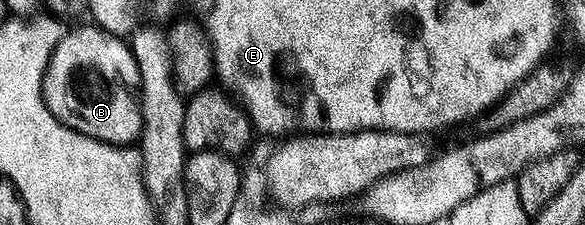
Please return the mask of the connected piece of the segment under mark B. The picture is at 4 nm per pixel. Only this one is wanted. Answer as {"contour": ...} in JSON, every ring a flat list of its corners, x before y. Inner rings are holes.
{"contour":[[94,24,88,26,79,26,76,30,68,29,64,33,61,41,53,48,51,59,47,65,47,70,43,74,43,99,49,108,49,112,53,112,53,116,57,116,57,120,61,124,65,124,69,128,73,128,77,132,81,132,90,138,96,138,102,142,107,142,111,146,130,146,140,137,142,132,142,108,140,106,140,95,137,91,140,89,139,72,137,60,134,59,134,52,130,45,120,35,111,34,107,30,100,30]]}

